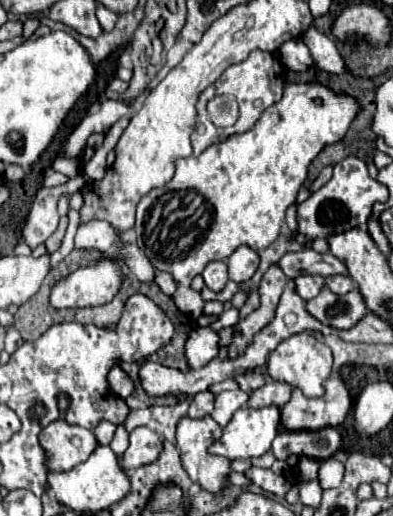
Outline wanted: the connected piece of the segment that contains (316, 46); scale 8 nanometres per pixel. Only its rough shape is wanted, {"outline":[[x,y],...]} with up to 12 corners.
{"outline":[[311,26],[303,34],[315,64],[331,74],[347,72],[335,42]]}

